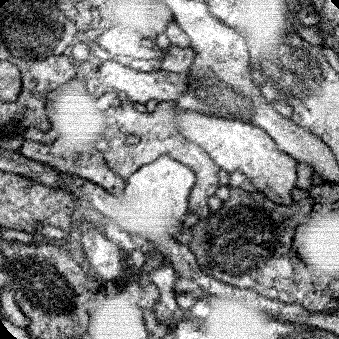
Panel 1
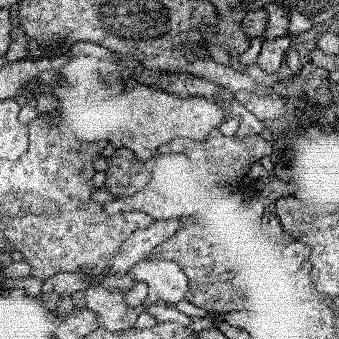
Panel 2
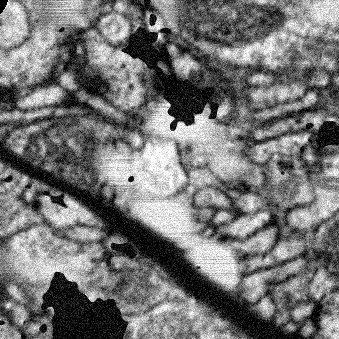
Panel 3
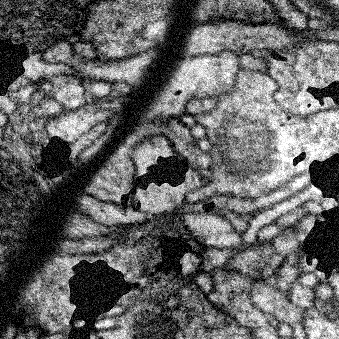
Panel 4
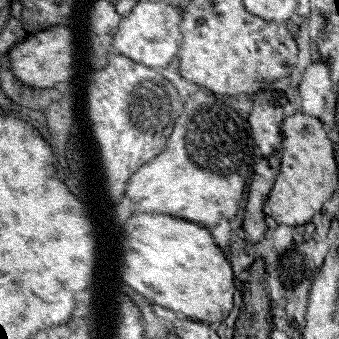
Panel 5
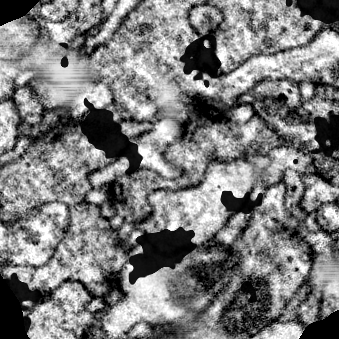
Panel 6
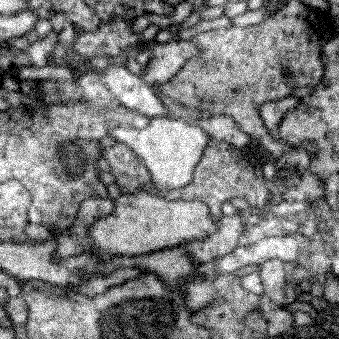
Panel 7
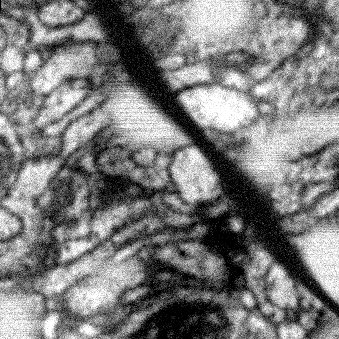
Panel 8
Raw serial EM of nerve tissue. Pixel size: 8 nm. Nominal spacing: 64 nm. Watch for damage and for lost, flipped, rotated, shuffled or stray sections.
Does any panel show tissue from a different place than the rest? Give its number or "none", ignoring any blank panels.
5

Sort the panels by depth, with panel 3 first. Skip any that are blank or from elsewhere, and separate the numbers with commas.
3, 8, 1, 4, 7, 2, 6

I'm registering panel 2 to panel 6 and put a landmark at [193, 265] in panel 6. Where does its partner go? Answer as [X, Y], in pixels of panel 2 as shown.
[123, 83]

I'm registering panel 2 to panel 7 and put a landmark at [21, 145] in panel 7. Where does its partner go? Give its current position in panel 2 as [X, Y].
[20, 196]

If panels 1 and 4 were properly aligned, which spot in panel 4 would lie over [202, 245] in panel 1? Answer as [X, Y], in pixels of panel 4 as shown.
[224, 181]

